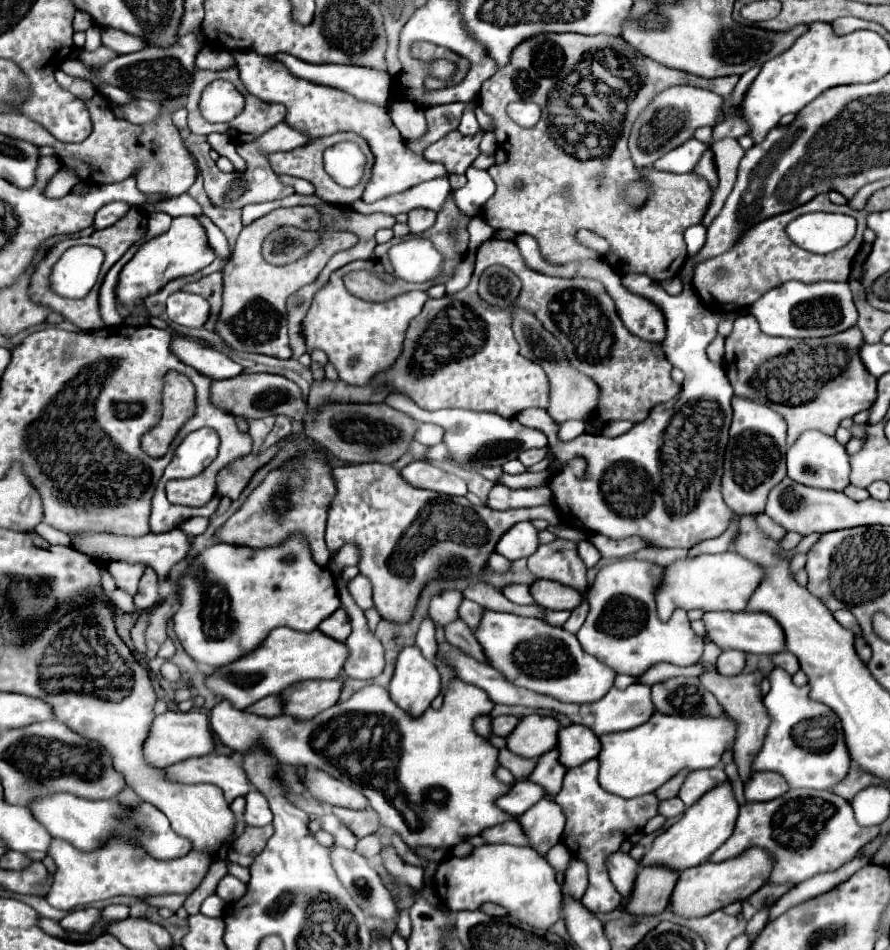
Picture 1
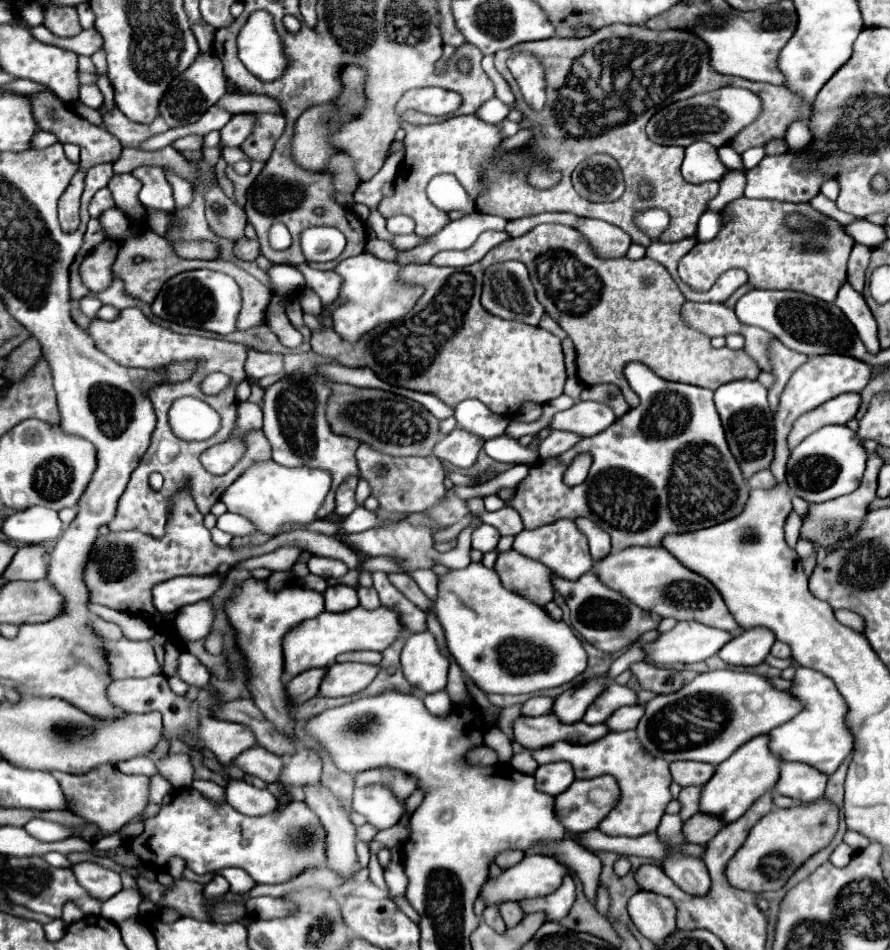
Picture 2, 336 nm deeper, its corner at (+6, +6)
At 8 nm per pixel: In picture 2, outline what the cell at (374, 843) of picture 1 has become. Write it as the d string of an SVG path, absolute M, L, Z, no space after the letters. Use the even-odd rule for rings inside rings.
M402 818L396 826L388 828L388 830L382 830L374 836L372 842L382 842L386 848L394 848L398 842L406 840L408 838L408 830L410 830L410 824L408 824L408 818Z

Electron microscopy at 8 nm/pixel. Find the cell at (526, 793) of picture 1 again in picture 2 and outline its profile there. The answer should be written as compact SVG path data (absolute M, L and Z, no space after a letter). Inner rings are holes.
M554 762L554 764L538 766L538 770L534 772L534 780L536 780L536 788L540 788L540 792L558 796L574 782L574 774L572 774L570 764Z

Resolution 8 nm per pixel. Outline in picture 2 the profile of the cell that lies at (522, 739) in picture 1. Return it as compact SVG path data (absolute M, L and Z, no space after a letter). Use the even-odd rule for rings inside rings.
M596 676L596 678L590 678L590 680L582 682L580 686L574 686L570 690L562 692L554 700L552 714L556 714L558 720L564 722L564 724L572 724L572 722L582 720L586 708L602 692L604 684L606 684L606 678L604 676Z

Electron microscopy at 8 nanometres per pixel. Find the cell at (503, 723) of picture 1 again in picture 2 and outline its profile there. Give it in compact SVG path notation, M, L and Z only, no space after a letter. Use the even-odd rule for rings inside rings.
M534 696L534 698L530 698L528 702L522 704L520 714L524 714L524 716L542 716L542 714L546 714L546 712L552 710L552 704L554 704L552 698Z

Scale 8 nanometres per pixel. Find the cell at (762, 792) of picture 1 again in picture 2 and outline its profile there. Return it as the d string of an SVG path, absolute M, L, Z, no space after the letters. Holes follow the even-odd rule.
M782 762L780 778L774 786L774 792L796 798L800 802L814 802L822 798L826 782L828 776L814 770L812 766L798 764L798 762Z

